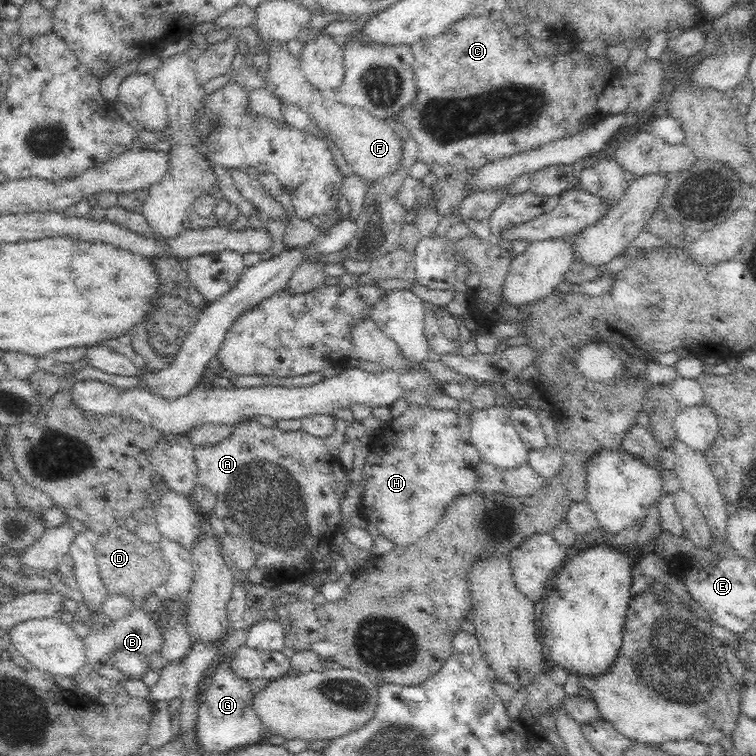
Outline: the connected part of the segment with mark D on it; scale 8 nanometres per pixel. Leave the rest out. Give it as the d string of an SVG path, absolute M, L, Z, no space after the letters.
M126 526L107 530L93 545L97 558L98 574L111 596L124 595L134 602L141 602L145 596L164 586L171 573L163 552L155 544L143 541Z

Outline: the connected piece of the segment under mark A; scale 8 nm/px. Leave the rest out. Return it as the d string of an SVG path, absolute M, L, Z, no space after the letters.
M252 418L235 424L232 435L229 435L225 440L218 441L218 444L215 446L193 445L193 450L194 461L196 461L197 466L197 484L210 489L217 496L217 503L212 514L224 522L227 526L228 534L240 537L242 541L254 550L257 558L255 562L256 568L260 568L260 570L265 573L268 572L268 574L276 574L282 582L297 582L306 577L314 569L314 562L322 560L324 556L327 556L331 552L333 541L338 535L341 535L343 530L339 522L340 501L346 492L346 484L348 484L349 480L346 478L347 469L339 459L332 457L327 452L322 438L314 437L303 429L298 430L298 432L284 432L284 430L280 430L278 427L263 426L255 418Z

